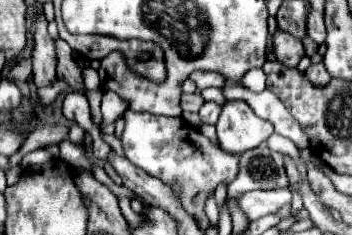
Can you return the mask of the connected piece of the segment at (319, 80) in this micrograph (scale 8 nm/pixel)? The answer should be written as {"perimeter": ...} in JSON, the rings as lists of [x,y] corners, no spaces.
{"perimeter":[[[323,63],[311,65],[311,67],[305,71],[305,75],[307,75],[307,79],[311,81],[311,85],[321,87],[321,89],[323,89],[323,85],[327,85],[327,81],[331,81],[331,77],[329,77],[329,73],[325,71]]]}

